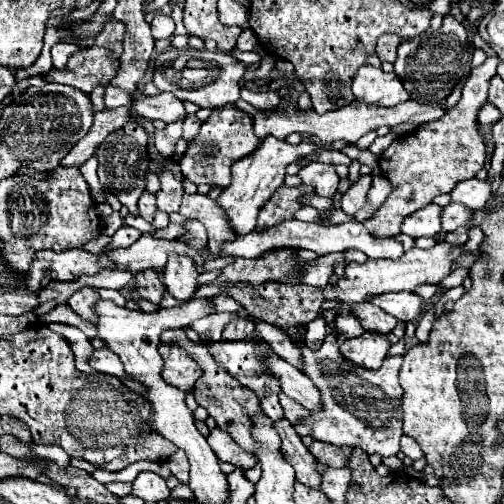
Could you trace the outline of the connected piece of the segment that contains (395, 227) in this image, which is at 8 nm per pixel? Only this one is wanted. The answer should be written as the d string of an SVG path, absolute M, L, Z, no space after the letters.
M488 57L480 67L472 69L470 77L464 83L462 99L458 105L448 109L448 113L434 121L420 125L414 133L396 139L380 157L382 175L392 183L392 191L386 197L384 205L376 213L376 217L368 219L364 225L374 237L390 237L400 233L402 221L432 203L436 195L452 193L456 183L464 179L476 177L476 173L486 163L486 147L482 135L478 133L478 109L488 101L488 83L496 75L498 57Z

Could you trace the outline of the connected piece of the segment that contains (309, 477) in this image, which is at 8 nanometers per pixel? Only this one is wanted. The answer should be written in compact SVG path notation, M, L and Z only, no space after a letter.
M278 419L274 423L274 429L280 433L282 437L282 455L284 459L294 467L296 471L296 481L300 481L302 485L310 487L310 489L318 489L322 485L322 475L318 473L318 469L314 469L314 457L312 453L306 449L306 445L302 443L302 439L298 437L296 429L288 423L288 419Z

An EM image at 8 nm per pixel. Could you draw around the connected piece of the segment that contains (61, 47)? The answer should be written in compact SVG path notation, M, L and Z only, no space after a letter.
M56 43L56 45L52 47L52 65L54 65L56 69L60 69L60 65L66 63L68 57L70 57L76 49L80 49L80 47L70 45L70 43Z

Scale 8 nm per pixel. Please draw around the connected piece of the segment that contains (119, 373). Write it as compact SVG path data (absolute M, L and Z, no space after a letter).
M94 349L92 357L90 357L90 365L92 369L96 369L98 373L106 373L106 375L114 375L114 377L124 377L124 369L122 369L122 361L118 361L116 353L110 353L110 349Z

